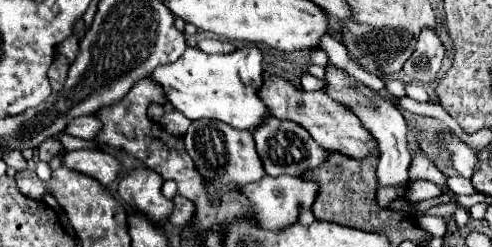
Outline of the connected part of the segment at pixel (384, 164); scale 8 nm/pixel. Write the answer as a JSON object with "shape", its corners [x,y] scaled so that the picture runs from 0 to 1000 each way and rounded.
{"shape":[[[665,259],[661,308],[665,308],[665,381],[681,413],[722,453],[722,470],[738,494],[738,510],[754,534],[754,551],[770,583],[770,672],[766,672],[770,753],[827,753],[827,729],[831,729],[827,688],[835,664],[835,623],[827,607],[827,510],[823,510],[819,462],[791,405],[774,397],[762,364],[726,332],[717,308],[709,308],[705,283]]]}

